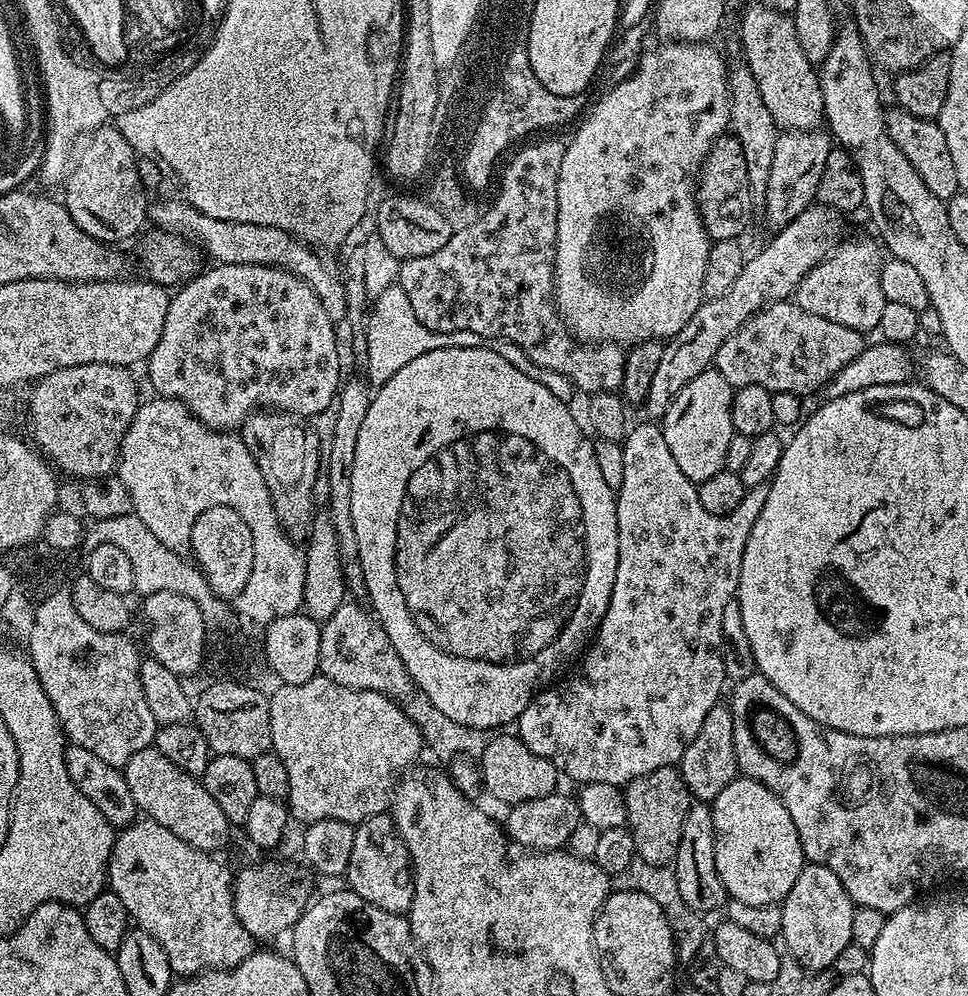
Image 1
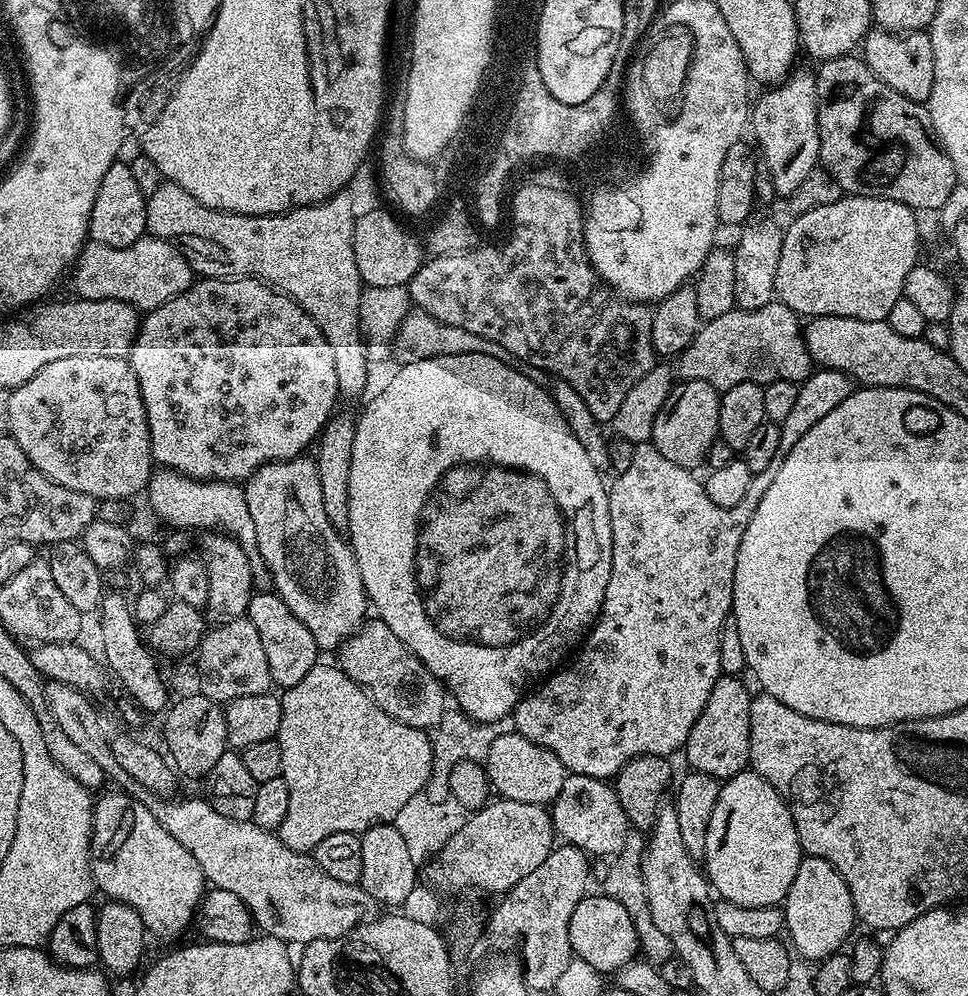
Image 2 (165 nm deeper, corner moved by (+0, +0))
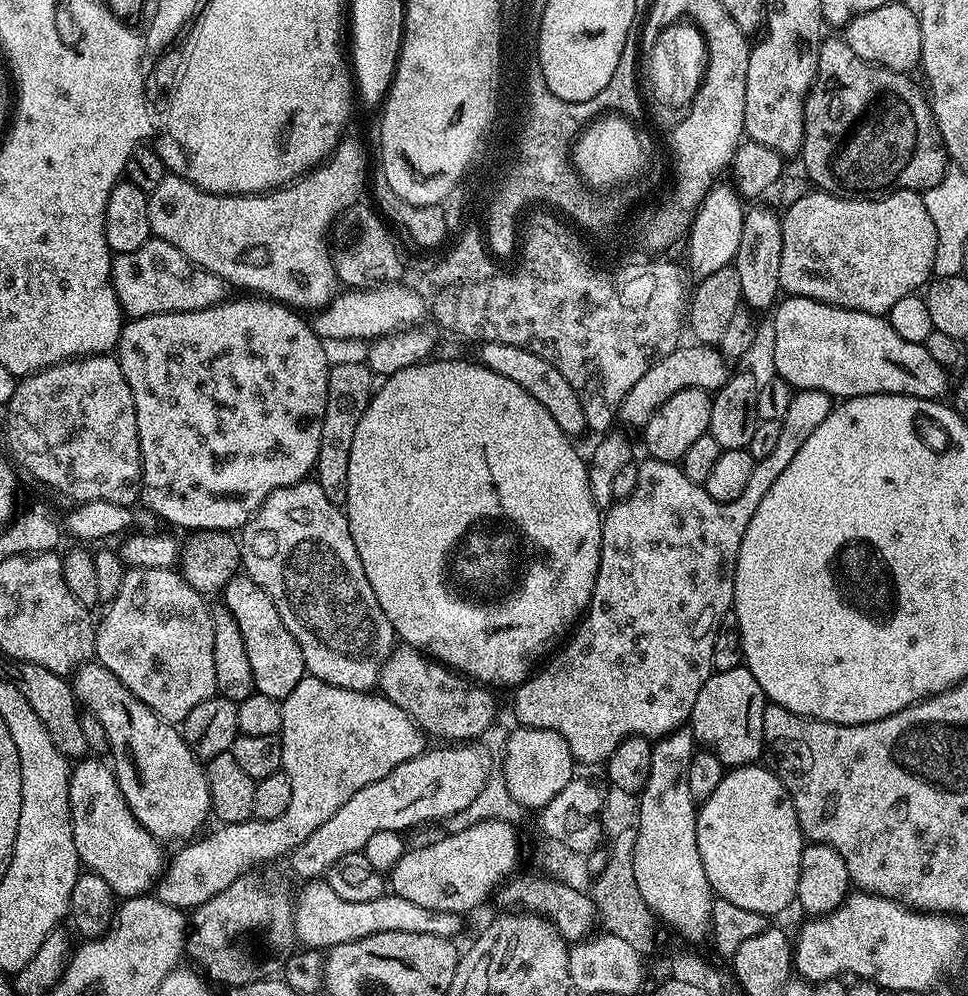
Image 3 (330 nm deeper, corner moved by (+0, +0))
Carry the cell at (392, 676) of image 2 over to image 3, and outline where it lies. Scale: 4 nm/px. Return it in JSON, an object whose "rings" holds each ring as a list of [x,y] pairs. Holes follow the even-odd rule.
{"rings":[[[397,646],[393,648],[388,660],[380,668],[378,681],[379,691],[394,706],[406,710],[410,718],[429,737],[437,736],[440,742],[472,742],[475,736],[480,736],[496,720],[496,700],[493,689],[479,682],[473,682],[455,671],[449,670],[445,665],[429,658],[418,648]]]}

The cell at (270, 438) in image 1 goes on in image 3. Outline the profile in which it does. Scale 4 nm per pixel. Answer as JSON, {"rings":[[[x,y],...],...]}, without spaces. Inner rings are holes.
{"rings":[[[305,478],[298,484],[274,490],[244,525],[242,535],[240,562],[243,571],[270,594],[282,622],[286,622],[286,630],[294,634],[302,650],[305,669],[319,680],[339,688],[355,692],[375,689],[380,668],[397,647],[398,637],[382,606],[378,606],[378,598],[374,598],[370,578],[366,578],[362,558],[358,558],[350,534],[347,515],[322,494],[322,486],[315,479]]]}

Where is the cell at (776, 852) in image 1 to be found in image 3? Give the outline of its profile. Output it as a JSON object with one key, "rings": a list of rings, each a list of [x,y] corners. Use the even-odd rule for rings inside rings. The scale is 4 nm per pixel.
{"rings":[[[736,766],[725,771],[722,782],[718,782],[718,790],[699,805],[696,813],[698,854],[702,854],[706,878],[719,899],[734,902],[734,906],[742,906],[745,910],[754,910],[754,914],[775,918],[796,900],[806,837],[800,829],[792,795],[771,767],[760,767]]]}

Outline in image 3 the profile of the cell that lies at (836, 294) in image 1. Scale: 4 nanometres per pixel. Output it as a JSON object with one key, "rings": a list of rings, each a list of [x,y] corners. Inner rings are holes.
{"rings":[[[809,190],[805,196],[798,198],[798,202],[794,202],[794,206],[783,209],[780,224],[780,287],[788,296],[801,296],[833,304],[836,308],[887,317],[888,311],[901,298],[919,293],[933,275],[938,234],[921,193],[896,190],[883,198],[849,198],[832,192]]]}

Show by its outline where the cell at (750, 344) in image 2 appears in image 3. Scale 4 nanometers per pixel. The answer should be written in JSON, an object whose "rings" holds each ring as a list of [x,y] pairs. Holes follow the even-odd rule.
{"rings":[[[692,342],[689,345],[689,348],[687,346],[675,348],[670,354],[666,354],[666,358],[654,362],[654,366],[650,366],[650,370],[642,374],[642,378],[638,378],[638,382],[631,386],[630,392],[621,402],[618,415],[621,421],[624,419],[628,424],[643,426],[648,423],[652,414],[659,410],[662,402],[674,398],[678,390],[705,388],[709,394],[712,394],[716,389],[721,388],[730,374],[728,370],[724,370],[726,362],[720,354],[719,347],[699,342]]]}

